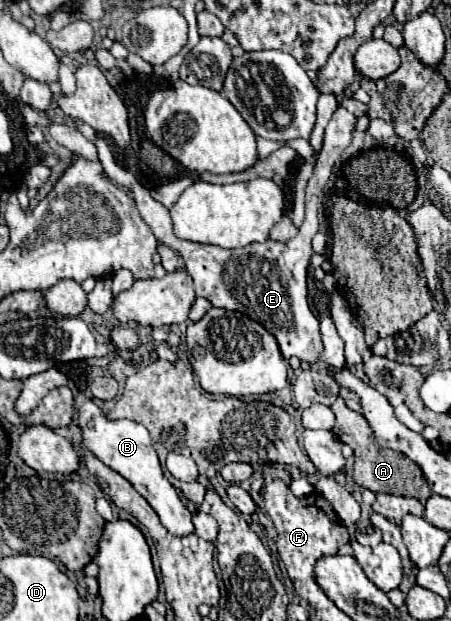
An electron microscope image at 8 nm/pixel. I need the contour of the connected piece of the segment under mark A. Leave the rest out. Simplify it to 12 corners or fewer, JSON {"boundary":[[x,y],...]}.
{"boundary":[[338,398],[332,434],[354,450],[352,478],[372,492],[432,491],[416,462],[382,448],[360,412]]}

